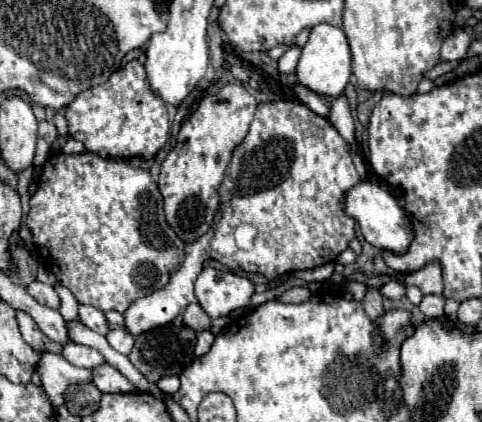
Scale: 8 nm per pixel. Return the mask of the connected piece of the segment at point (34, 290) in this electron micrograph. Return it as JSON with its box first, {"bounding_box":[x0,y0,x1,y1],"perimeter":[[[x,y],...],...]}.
{"bounding_box":[27,282,59,308],"perimeter":[[[31,282],[29,286],[27,286],[27,292],[39,302],[39,304],[43,304],[43,306],[49,306],[49,308],[59,308],[59,296],[57,296],[57,292],[55,292],[55,288],[53,286],[47,286],[47,284],[41,284],[41,282]]]}

